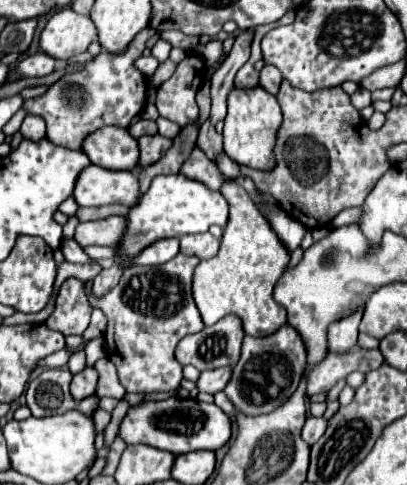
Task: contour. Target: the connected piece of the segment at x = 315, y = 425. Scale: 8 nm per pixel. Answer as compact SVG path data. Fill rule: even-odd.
M309 416L307 422L305 422L305 426L303 426L301 436L303 436L303 440L305 440L309 446L313 446L313 444L323 436L325 428L327 428L327 420L325 420L325 418L313 418L313 416Z

